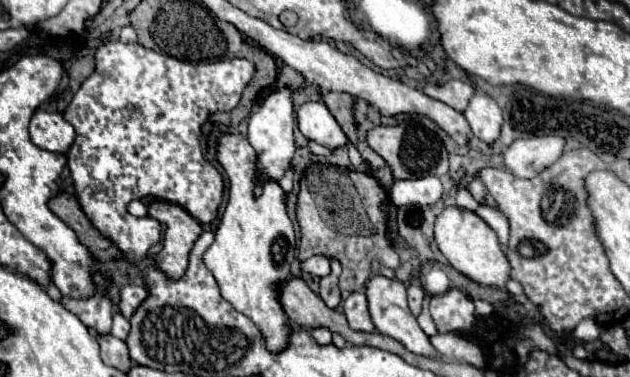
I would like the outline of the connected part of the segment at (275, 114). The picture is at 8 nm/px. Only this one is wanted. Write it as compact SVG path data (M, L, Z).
M289 87L283 91L275 91L265 99L265 103L259 107L255 115L249 119L249 133L247 141L255 149L255 189L253 195L259 197L263 193L263 185L267 181L281 181L285 171L289 169L293 155L295 155L295 139L293 139L293 95Z

